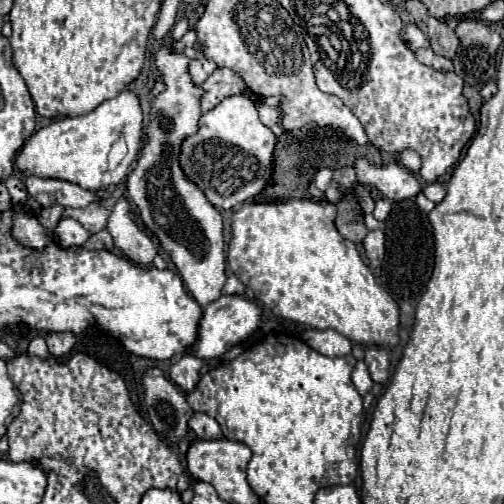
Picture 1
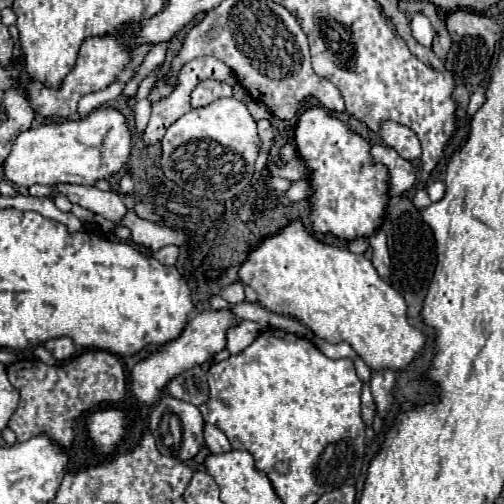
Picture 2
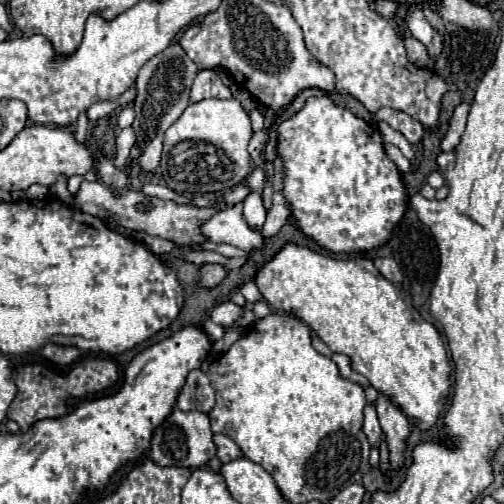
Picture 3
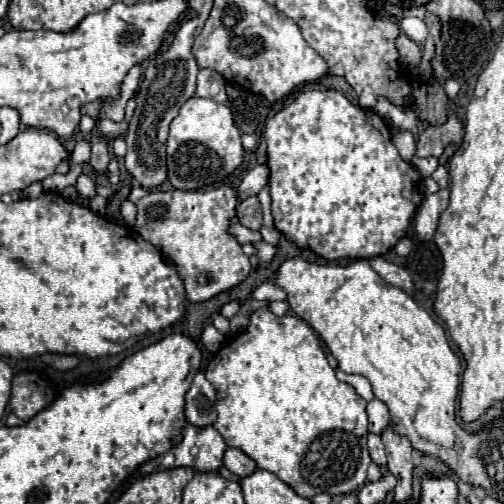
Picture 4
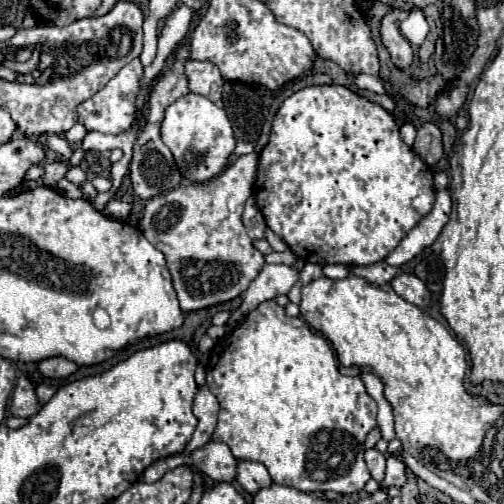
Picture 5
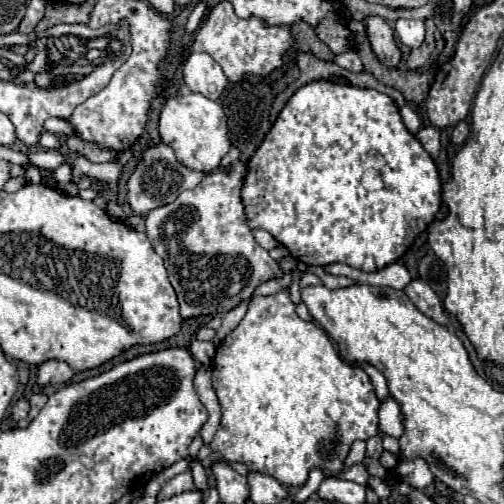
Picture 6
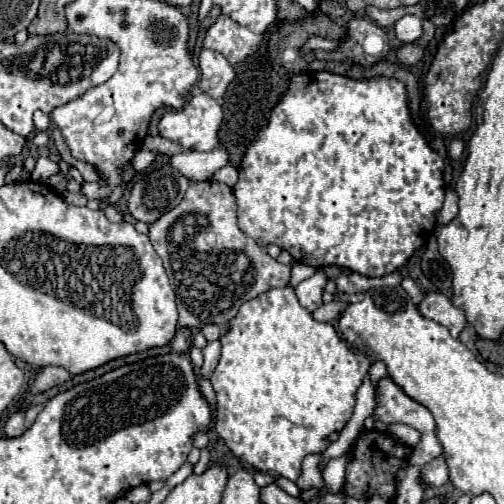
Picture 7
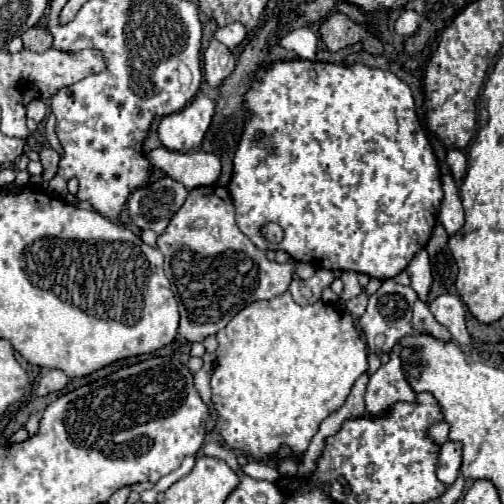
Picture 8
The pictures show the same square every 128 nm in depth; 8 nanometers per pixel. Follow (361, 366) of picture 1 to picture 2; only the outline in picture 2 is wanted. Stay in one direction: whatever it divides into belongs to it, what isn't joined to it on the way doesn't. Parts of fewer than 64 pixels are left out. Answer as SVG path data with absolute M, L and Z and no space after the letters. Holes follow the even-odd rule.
M364 384L364 390L362 390L362 418L368 426L372 426L372 422L374 422L374 412L376 412L376 404L374 404L370 386Z

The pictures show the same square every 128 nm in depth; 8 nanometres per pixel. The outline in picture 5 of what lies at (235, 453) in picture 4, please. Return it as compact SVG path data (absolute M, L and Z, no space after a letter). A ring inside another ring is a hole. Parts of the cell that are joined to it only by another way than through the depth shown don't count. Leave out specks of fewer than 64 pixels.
M238 462L238 478L236 480L252 496L272 484L272 478L270 478L266 466L260 462Z

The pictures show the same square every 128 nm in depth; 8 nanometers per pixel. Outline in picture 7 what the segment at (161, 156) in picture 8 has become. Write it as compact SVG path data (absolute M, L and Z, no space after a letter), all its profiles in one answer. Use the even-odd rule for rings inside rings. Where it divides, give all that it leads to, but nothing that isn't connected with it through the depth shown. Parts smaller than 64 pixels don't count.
M216 148L210 152L186 150L172 156L170 164L190 182L204 182L204 180L210 180L216 170L228 164L228 152L224 152L224 148ZM140 150L140 152L136 152L136 156L134 156L134 160L132 160L132 166L134 166L136 172L142 172L142 170L146 170L148 166L152 166L154 160L156 160L156 152Z

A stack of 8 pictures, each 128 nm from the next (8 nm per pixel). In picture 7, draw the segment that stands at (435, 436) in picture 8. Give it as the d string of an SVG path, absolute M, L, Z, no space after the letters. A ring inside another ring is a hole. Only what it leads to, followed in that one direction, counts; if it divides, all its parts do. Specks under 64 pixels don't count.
M392 424L388 430L396 440L406 442L410 446L416 446L420 442L420 436L422 436L418 430L414 430L412 426L404 426L404 424Z

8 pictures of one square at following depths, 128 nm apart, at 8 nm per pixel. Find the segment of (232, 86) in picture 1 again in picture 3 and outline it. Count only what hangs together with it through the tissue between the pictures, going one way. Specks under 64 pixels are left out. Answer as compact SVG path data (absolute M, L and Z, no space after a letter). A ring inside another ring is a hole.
M216 70L198 72L198 76L192 84L190 102L198 102L204 98L230 98L230 90L222 84L222 78Z

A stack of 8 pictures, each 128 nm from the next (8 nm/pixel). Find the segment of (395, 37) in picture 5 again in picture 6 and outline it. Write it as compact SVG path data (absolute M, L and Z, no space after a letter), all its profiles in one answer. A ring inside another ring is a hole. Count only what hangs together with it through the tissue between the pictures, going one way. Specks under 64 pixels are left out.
M368 16L366 18L366 36L370 40L374 56L380 60L380 64L394 68L400 62L400 50L394 42L394 30L386 20L380 16Z

